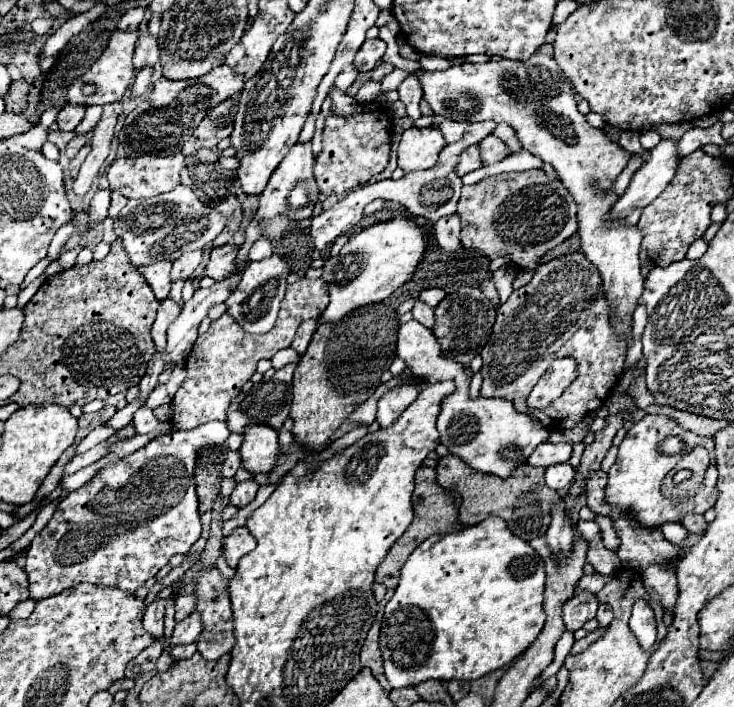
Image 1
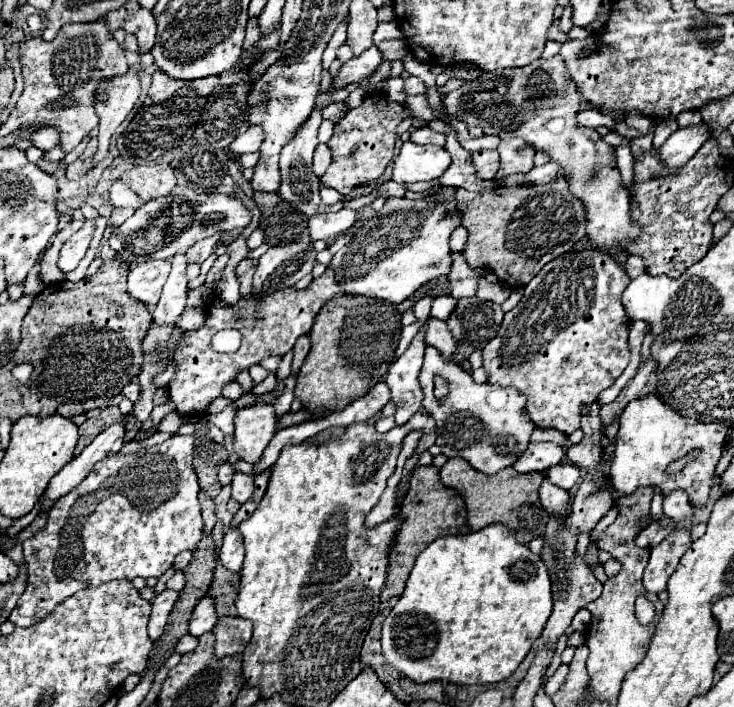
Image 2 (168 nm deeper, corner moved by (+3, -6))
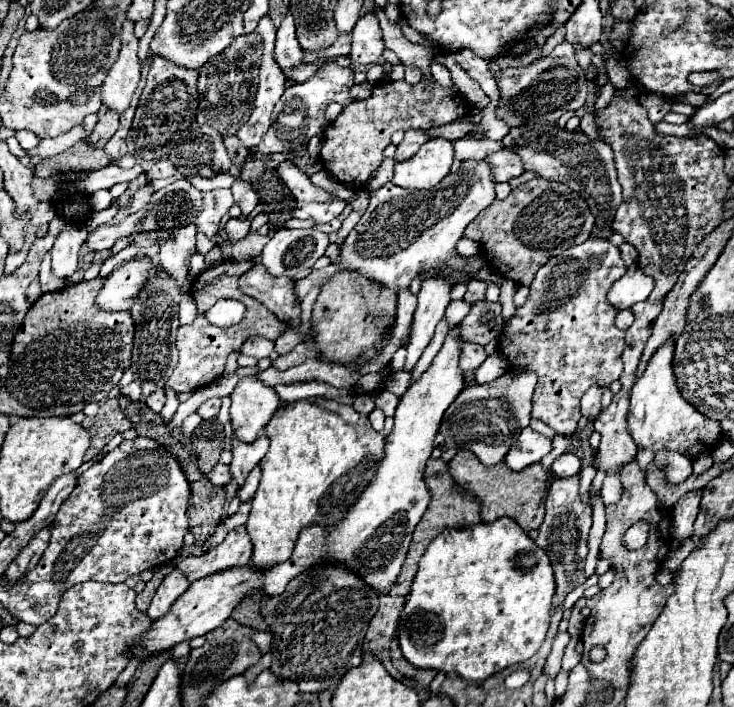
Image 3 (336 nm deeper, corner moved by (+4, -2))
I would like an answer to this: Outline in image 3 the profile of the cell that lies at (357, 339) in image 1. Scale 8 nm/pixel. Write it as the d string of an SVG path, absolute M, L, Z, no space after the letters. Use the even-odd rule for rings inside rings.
M339 268L337 274L321 286L321 294L311 314L313 340L319 358L327 362L353 364L361 352L373 348L373 344L387 334L389 324L395 322L395 310L397 294L393 290L387 290L379 282L355 270Z

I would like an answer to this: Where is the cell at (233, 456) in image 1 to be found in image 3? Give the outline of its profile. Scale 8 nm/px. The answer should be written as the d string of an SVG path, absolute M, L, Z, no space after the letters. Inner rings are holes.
M217 462L217 464L215 464L215 468L207 474L207 478L209 478L209 482L211 482L211 484L215 484L215 486L225 486L225 484L229 484L229 482L231 482L229 466L225 466L225 464Z

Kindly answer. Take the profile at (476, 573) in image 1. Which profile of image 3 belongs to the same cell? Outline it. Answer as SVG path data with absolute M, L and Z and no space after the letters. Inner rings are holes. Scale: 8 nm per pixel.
M499 518L491 524L475 524L461 530L441 532L419 560L407 604L399 616L399 646L403 656L417 668L457 672L459 676L483 682L489 676L529 660L545 640L551 620L555 578L549 556L541 550L513 518Z

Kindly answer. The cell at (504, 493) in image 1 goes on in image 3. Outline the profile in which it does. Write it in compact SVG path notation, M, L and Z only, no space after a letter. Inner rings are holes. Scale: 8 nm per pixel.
M459 450L457 456L449 462L449 474L465 490L479 496L483 522L493 522L501 516L509 516L525 532L531 532L541 526L543 514L545 514L543 498L547 496L547 488L549 488L549 472L541 466L541 462L531 464L529 468L521 472L513 472L505 462L499 462L495 466L485 466L479 462L479 458L473 452Z

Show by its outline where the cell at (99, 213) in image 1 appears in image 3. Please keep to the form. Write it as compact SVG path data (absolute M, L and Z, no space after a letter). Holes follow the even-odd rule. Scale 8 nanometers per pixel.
M67 226L61 232L61 236L57 236L51 248L51 256L53 256L51 272L57 278L67 280L79 268L79 252L85 242L85 236L87 236L87 230L75 228L75 226Z

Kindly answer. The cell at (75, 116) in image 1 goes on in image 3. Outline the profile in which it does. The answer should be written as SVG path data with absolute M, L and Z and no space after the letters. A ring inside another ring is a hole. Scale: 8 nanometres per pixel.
M17 132L15 138L19 140L23 150L31 150L31 148L35 148L39 144L39 140L37 140L37 136L33 136L33 132Z

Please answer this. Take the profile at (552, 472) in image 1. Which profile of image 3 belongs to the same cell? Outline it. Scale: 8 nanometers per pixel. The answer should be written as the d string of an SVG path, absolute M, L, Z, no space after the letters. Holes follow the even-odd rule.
M565 452L565 454L561 454L561 456L553 462L551 470L553 470L553 474L555 474L557 478L569 478L569 476L579 474L579 470L581 470L581 460L579 460L573 452Z

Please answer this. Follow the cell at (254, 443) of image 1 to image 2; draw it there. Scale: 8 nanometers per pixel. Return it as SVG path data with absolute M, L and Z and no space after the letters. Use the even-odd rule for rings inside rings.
M246 406L238 410L234 430L234 450L240 460L256 464L276 432L274 408Z

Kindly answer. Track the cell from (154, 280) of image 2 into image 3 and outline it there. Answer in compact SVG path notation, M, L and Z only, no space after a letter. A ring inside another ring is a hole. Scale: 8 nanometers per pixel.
M147 256L121 264L105 280L105 286L95 298L95 306L107 312L129 310L129 304L133 304L133 296L137 296L137 288L145 284L145 274L151 268L155 268L155 264Z

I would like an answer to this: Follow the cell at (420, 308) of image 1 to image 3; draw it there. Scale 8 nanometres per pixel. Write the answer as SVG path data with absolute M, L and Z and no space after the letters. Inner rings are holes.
M463 342L463 352L461 352L461 368L465 372L469 370L477 370L487 358L487 352L483 350L483 346L477 346L473 342Z

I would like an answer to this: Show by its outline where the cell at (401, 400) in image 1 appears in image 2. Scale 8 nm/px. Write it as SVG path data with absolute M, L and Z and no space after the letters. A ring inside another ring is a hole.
M422 330L414 336L408 350L390 366L386 374L386 384L390 388L390 402L396 406L394 420L398 426L406 424L408 418L422 408L422 388L418 384L418 372L422 368L422 356L424 356L426 342L422 340Z

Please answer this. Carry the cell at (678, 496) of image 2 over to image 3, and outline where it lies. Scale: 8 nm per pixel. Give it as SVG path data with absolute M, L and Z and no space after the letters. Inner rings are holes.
M659 450L655 452L655 464L665 472L669 484L679 484L693 474L691 460L673 450Z

